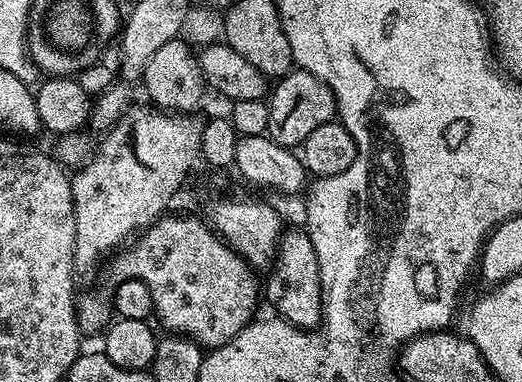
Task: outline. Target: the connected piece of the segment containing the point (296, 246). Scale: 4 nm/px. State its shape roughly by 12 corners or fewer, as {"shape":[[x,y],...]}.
{"shape":[[286,229],[263,294],[301,330],[321,325],[308,230]]}

